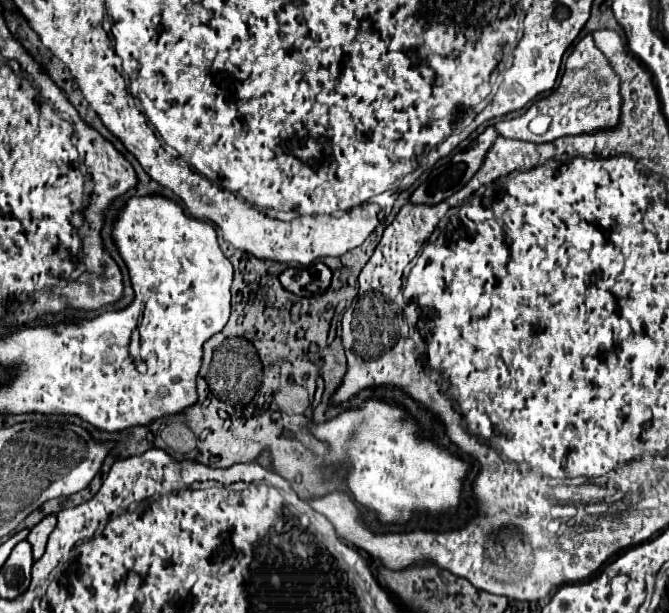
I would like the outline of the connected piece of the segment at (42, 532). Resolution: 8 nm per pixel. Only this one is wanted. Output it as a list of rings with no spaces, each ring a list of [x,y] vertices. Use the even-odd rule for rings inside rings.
[[[52,514],[52,516],[46,516],[40,524],[36,524],[32,530],[30,530],[30,534],[26,536],[26,540],[30,542],[30,546],[32,546],[32,558],[34,558],[34,562],[44,554],[44,548],[46,548],[46,540],[48,540],[48,536],[50,536],[50,532],[54,530],[54,524],[56,524],[56,516]]]

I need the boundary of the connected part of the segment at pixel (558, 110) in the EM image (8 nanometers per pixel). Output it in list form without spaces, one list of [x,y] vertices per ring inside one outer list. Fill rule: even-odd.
[[[586,34],[568,56],[566,72],[558,88],[550,92],[548,98],[536,100],[522,116],[516,116],[512,120],[500,120],[494,124],[494,128],[502,138],[544,144],[562,136],[612,130],[620,122],[620,108],[622,108],[620,78],[612,72],[608,58],[602,56],[592,34]]]

